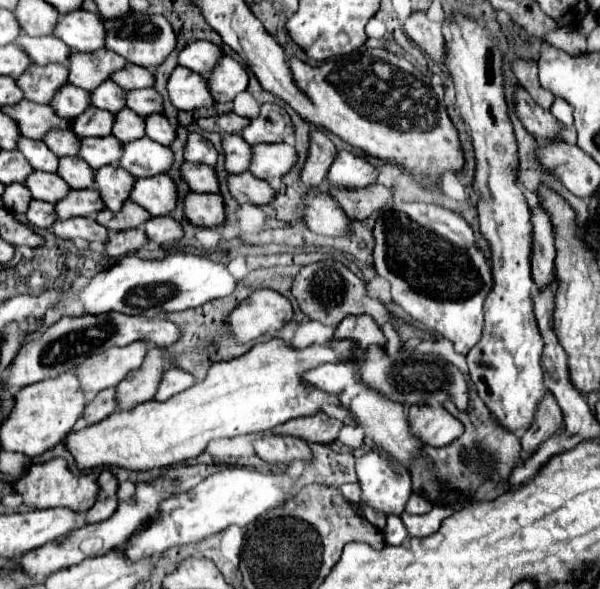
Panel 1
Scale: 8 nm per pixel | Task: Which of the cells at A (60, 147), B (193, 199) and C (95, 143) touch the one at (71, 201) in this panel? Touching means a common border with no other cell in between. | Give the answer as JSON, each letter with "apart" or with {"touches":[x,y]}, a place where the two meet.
{"A":"apart","B":"apart","C":"apart"}

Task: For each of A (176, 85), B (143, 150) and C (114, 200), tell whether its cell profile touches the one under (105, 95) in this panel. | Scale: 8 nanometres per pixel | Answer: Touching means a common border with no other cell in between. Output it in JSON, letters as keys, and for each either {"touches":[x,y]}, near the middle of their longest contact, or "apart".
{"A":"apart","B":"apart","C":"apart"}

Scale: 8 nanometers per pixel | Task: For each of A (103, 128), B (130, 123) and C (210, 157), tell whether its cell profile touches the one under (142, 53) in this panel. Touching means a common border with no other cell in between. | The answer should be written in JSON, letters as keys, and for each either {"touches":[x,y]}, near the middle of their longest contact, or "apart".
{"A":"apart","B":"apart","C":"apart"}

